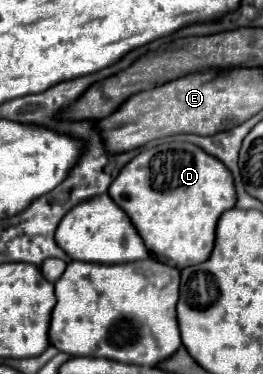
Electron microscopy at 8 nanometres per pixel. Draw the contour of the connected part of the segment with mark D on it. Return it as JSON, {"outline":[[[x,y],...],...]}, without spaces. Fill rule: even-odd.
{"outline":[[[162,143],[158,147],[146,149],[138,153],[112,181],[108,195],[124,209],[140,233],[148,253],[152,259],[172,265],[176,269],[184,269],[190,265],[204,263],[214,249],[214,231],[220,215],[236,205],[236,191],[232,173],[216,161],[216,157],[204,153],[200,147],[192,143]]]}

